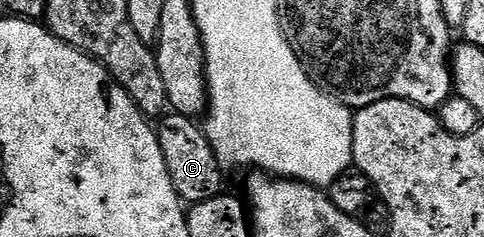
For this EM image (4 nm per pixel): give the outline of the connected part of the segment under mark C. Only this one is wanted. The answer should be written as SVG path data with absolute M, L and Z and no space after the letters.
M175 112L165 113L159 122L156 135L162 148L162 160L166 160L170 184L174 184L174 192L178 192L181 202L195 204L218 196L225 189L225 171L218 156L214 156L214 148L204 134L201 123L195 117Z

